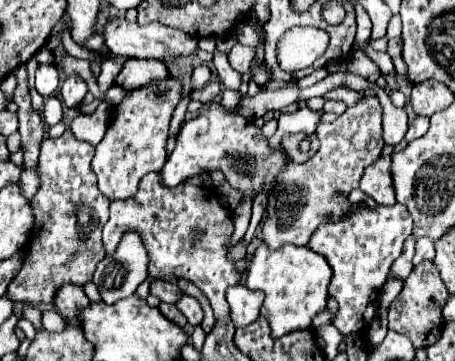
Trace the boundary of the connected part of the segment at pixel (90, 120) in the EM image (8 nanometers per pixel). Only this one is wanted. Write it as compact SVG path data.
M103 102L97 106L97 110L93 114L79 114L75 116L75 120L71 122L71 130L75 134L75 138L79 140L87 140L91 144L101 142L107 126L109 126L109 104Z

